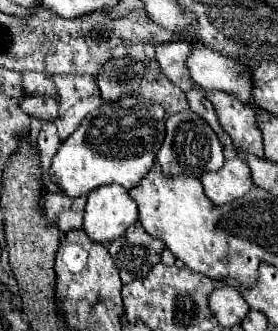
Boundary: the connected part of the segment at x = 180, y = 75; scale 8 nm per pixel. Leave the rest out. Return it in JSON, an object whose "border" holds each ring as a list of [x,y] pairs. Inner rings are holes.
{"border":[[[171,41],[171,43],[161,43],[155,47],[157,51],[157,61],[167,75],[169,81],[173,81],[181,91],[189,91],[191,87],[197,87],[185,67],[185,55],[189,55],[191,45],[183,41]]]}

